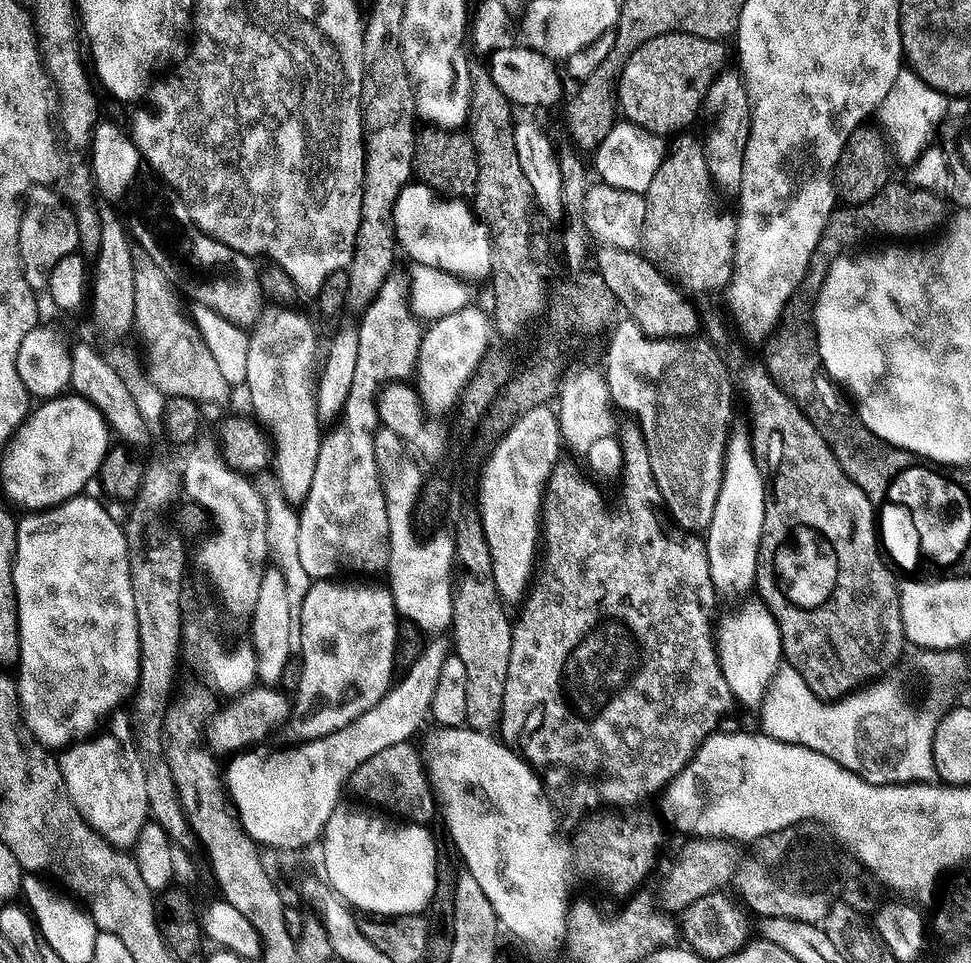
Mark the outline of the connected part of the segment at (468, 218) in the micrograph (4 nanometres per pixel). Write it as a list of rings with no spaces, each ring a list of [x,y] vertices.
[[[413,178],[406,182],[398,196],[396,226],[399,239],[420,259],[421,265],[432,265],[445,272],[465,274],[491,269],[497,257],[497,241],[493,227],[480,211],[474,197],[458,197],[434,190]]]

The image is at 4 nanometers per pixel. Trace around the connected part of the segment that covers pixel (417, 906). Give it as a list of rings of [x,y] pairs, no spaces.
[[[334,832],[323,837],[322,867],[330,890],[355,911],[378,918],[421,915],[436,892],[440,852],[432,832]]]

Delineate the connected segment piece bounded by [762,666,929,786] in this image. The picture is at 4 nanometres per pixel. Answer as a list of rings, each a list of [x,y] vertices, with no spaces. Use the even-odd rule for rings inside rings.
[[[791,666],[781,667],[768,687],[762,705],[763,735],[783,744],[809,748],[858,774],[871,784],[927,784],[926,774],[918,770],[918,758],[904,758],[904,742],[888,742],[888,724],[884,724],[884,708],[868,708],[868,687],[851,696],[829,702],[820,700],[810,686]]]

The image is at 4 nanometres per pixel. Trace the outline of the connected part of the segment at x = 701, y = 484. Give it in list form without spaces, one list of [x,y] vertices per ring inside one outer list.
[[[624,318],[615,325],[606,354],[604,375],[613,405],[636,418],[639,431],[650,443],[652,476],[671,521],[681,531],[700,534],[713,522],[725,476],[725,454],[734,425],[734,380],[728,374],[723,356],[711,343],[702,340],[656,340],[645,334],[636,321]]]

